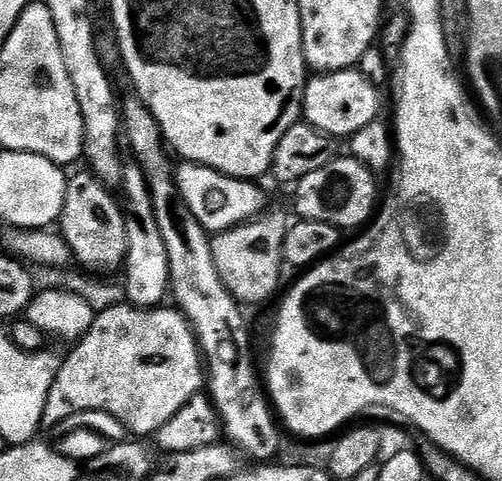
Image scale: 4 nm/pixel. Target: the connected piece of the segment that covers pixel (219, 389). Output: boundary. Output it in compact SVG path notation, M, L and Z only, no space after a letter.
M130 96L123 102L123 134L127 139L127 146L133 149L136 165L140 166L145 178L150 184L155 183L153 203L155 204L155 220L159 220L159 232L163 232L163 244L167 244L167 260L171 264L171 276L169 288L171 298L174 298L176 309L184 314L189 321L189 327L193 329L193 335L197 337L197 344L201 347L204 365L207 367L207 393L217 407L217 414L221 417L223 434L226 439L242 455L254 458L254 463L265 464L281 450L281 438L277 435L278 419L275 417L274 407L263 389L263 382L257 379L257 370L253 367L253 354L249 351L249 330L245 327L245 318L242 307L227 292L223 280L219 280L219 272L215 272L215 260L211 260L211 244L209 231L202 228L199 220L191 216L191 208L181 199L181 193L177 187L175 162L167 149L167 143L161 134L159 124L155 116L142 104L141 99Z

